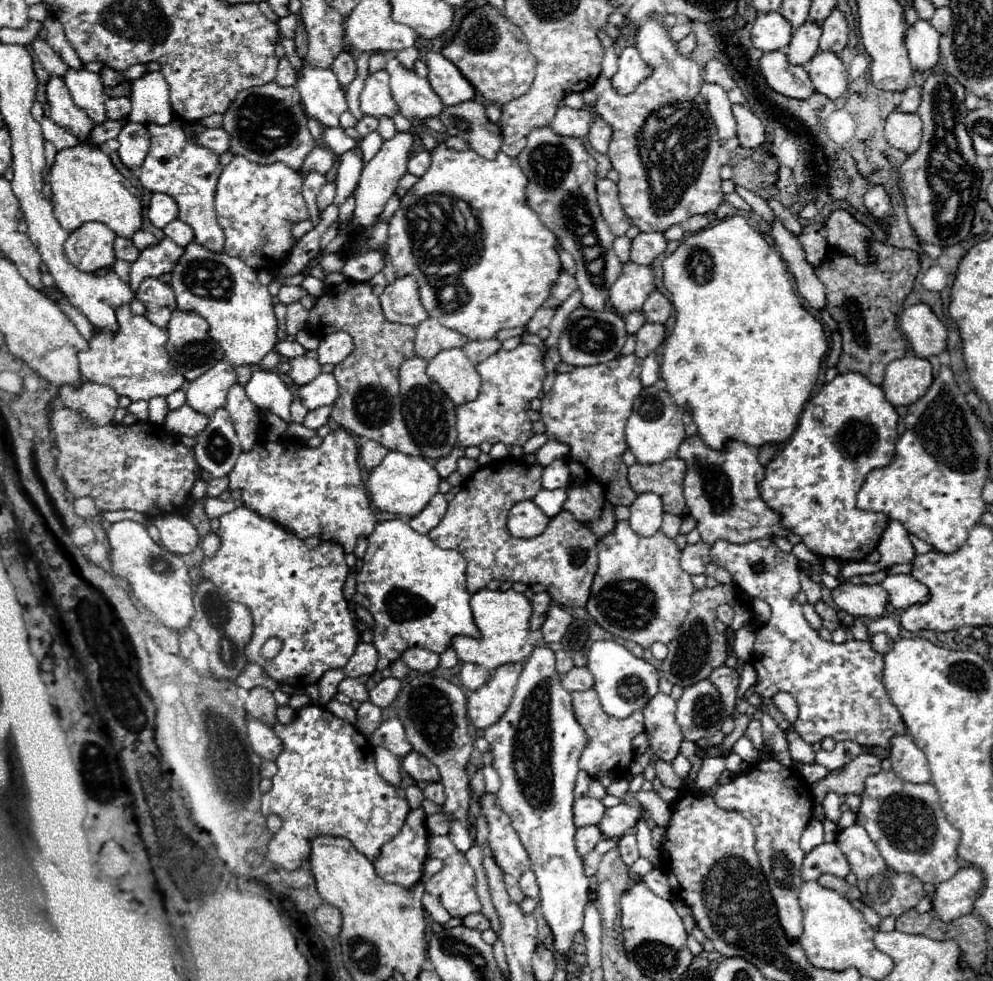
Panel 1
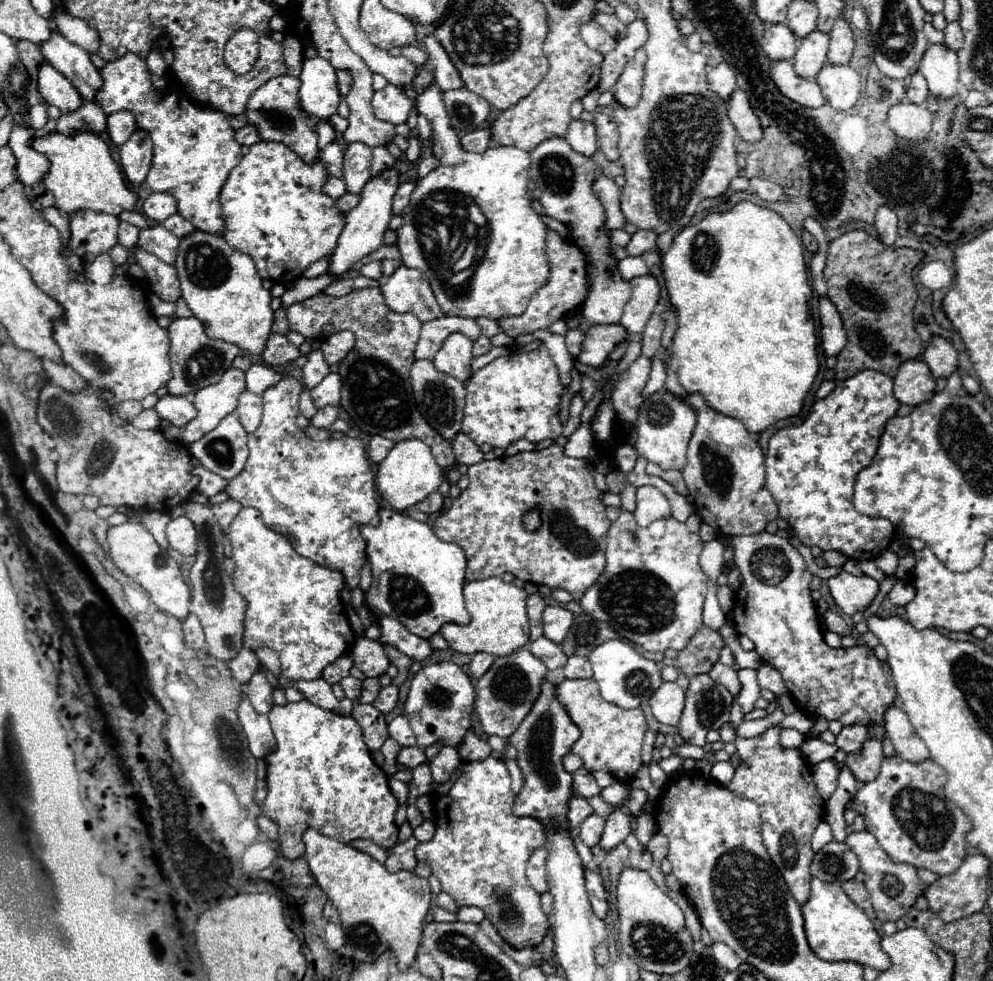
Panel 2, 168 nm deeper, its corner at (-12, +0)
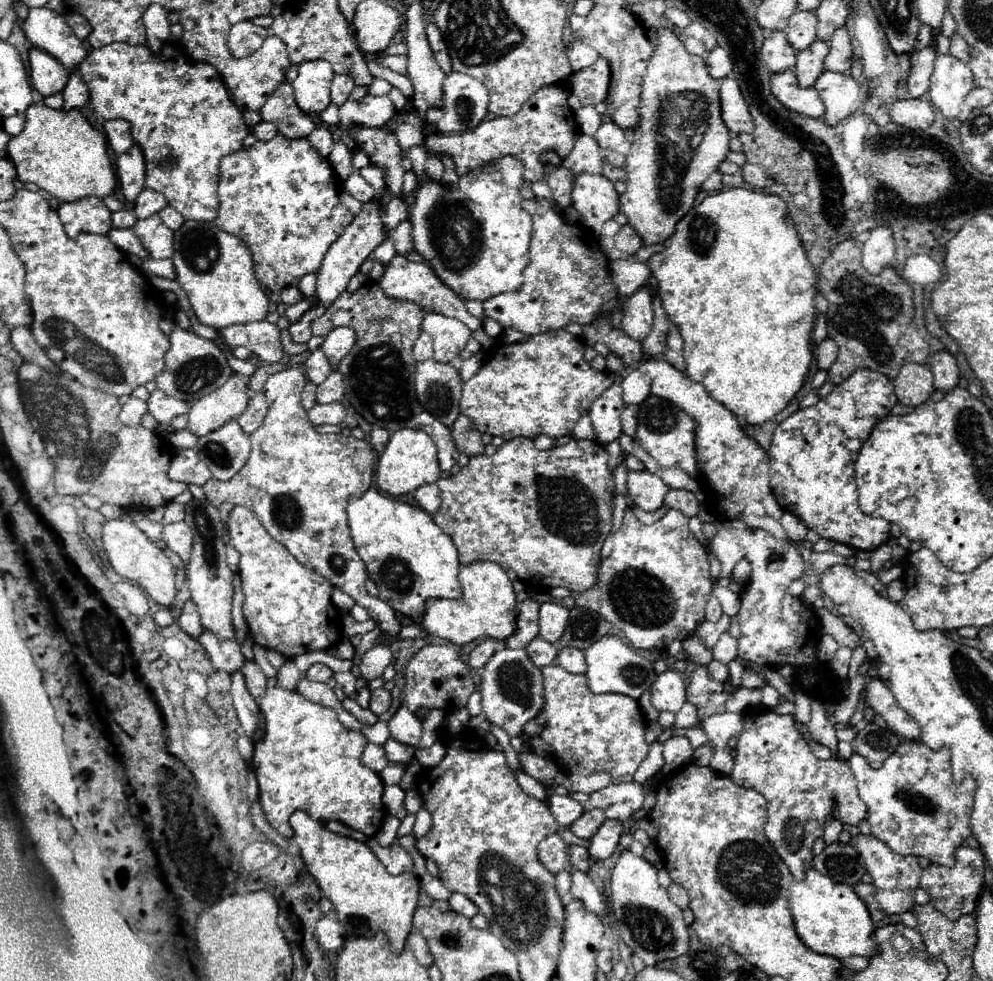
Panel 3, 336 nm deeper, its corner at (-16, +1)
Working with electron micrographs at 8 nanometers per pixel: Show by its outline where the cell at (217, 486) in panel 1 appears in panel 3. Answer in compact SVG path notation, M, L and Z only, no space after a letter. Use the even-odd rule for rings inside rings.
M182 449L172 459L170 477L174 481L184 481L188 485L202 487L208 479L212 479L212 471L208 471L208 465L198 461L198 455L194 449Z

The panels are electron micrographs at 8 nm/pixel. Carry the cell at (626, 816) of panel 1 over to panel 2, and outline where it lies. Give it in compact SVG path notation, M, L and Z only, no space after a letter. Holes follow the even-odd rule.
M614 810L606 818L606 828L604 828L604 834L602 834L598 846L602 850L606 850L606 852L612 850L612 848L616 848L616 844L624 842L624 838L630 834L630 824L632 824L632 820L624 812Z

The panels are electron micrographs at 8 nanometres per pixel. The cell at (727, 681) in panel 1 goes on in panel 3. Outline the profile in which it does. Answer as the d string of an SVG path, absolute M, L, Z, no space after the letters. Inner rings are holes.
M712 661L708 665L708 671L710 671L712 679L716 679L718 683L728 683L730 681L730 669L728 669L728 665L724 665L720 661Z

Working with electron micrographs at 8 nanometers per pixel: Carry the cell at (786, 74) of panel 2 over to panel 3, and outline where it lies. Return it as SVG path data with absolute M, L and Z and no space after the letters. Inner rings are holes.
M792 69L788 71L776 71L772 73L772 91L774 95L790 109L812 115L812 117L822 117L824 115L824 101L820 95L816 95L814 87L800 87L796 73Z

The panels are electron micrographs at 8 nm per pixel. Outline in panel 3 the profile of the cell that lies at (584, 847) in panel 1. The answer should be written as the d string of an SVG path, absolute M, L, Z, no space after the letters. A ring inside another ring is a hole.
M590 809L590 811L584 811L582 817L570 827L578 837L584 837L584 839L592 839L592 835L600 829L600 825L606 821L606 813L602 809Z

